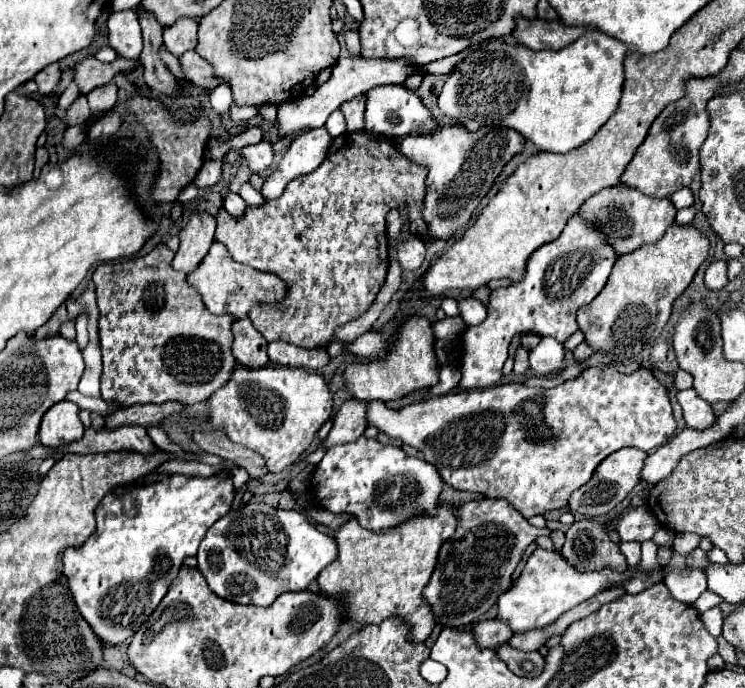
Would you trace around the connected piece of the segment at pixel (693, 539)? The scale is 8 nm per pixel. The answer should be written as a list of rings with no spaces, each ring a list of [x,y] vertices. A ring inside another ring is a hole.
[[[681,533],[681,535],[675,535],[673,539],[673,551],[681,553],[681,555],[687,555],[691,553],[695,547],[699,545],[699,537],[693,535],[693,533]]]

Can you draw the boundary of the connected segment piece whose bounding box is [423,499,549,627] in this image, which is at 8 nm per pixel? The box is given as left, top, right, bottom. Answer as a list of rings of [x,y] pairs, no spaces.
[[[503,499],[469,501],[457,507],[461,517],[453,537],[445,541],[439,551],[439,561],[423,595],[431,603],[437,623],[441,625],[469,625],[481,617],[497,597],[511,587],[511,573],[515,571],[525,547],[537,535],[549,535],[549,529],[537,529],[529,525],[521,513],[517,513]]]

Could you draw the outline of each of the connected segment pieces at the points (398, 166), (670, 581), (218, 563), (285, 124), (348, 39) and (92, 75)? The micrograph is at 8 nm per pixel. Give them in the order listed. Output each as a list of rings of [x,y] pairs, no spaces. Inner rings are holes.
[[[361,131],[361,133],[343,133],[339,135],[337,139],[333,139],[323,163],[307,173],[307,175],[299,175],[295,177],[293,181],[287,183],[283,195],[279,199],[269,199],[265,201],[263,205],[259,207],[247,207],[245,213],[241,217],[229,217],[229,213],[225,213],[225,209],[219,209],[217,213],[217,231],[215,231],[215,241],[223,243],[231,255],[231,259],[239,261],[239,263],[249,265],[257,270],[269,270],[271,273],[275,273],[279,279],[285,281],[287,285],[287,293],[281,301],[273,303],[273,305],[265,305],[265,303],[257,303],[253,305],[253,309],[249,311],[249,319],[253,321],[253,325],[257,327],[257,331],[263,333],[263,337],[267,341],[287,341],[291,345],[297,345],[297,347],[305,347],[305,349],[311,349],[311,347],[327,347],[331,341],[333,341],[333,335],[335,335],[335,329],[361,317],[369,307],[371,303],[375,301],[383,281],[385,281],[385,275],[387,275],[387,267],[389,267],[389,255],[387,255],[387,225],[385,225],[385,213],[391,209],[391,207],[401,207],[401,205],[409,205],[409,221],[411,221],[411,233],[418,236],[422,240],[431,239],[436,240],[431,235],[427,235],[427,227],[425,223],[421,221],[421,199],[425,195],[425,175],[427,175],[427,169],[425,167],[419,167],[419,165],[411,165],[401,153],[397,153],[395,149],[395,143],[389,139],[389,137],[377,137],[373,133],[367,133],[367,131]]]
[[[701,571],[665,573],[663,583],[669,589],[671,597],[685,603],[685,605],[693,605],[699,599],[699,595],[707,589],[707,581]]]
[[[255,503],[249,505],[247,509],[229,511],[205,533],[205,539],[201,541],[197,553],[199,561],[197,569],[203,573],[203,577],[209,583],[209,589],[215,595],[241,605],[269,607],[285,591],[305,591],[309,583],[315,581],[317,575],[335,559],[337,559],[335,539],[321,533],[315,525],[311,525],[303,513]]]
[[[339,59],[333,65],[333,75],[327,83],[317,87],[313,95],[303,95],[297,101],[285,101],[285,105],[277,107],[277,135],[279,137],[293,137],[297,133],[325,127],[327,117],[339,109],[341,103],[367,93],[369,89],[377,85],[401,85],[407,75],[411,73],[421,73],[421,67],[411,65],[405,59]]]
[[[349,29],[345,33],[345,45],[347,45],[349,57],[361,57],[361,35],[357,29]]]
[[[87,57],[75,67],[75,83],[77,83],[81,95],[87,95],[95,87],[109,83],[113,79],[113,75],[117,75],[125,69],[131,69],[133,65],[135,63],[127,61],[127,59],[115,59],[113,63],[101,63],[95,57]]]

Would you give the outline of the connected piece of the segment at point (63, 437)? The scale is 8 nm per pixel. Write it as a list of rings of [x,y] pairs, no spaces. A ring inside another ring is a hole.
[[[59,401],[45,413],[39,429],[39,443],[45,447],[59,447],[83,437],[83,425],[79,421],[79,407],[71,401]]]

